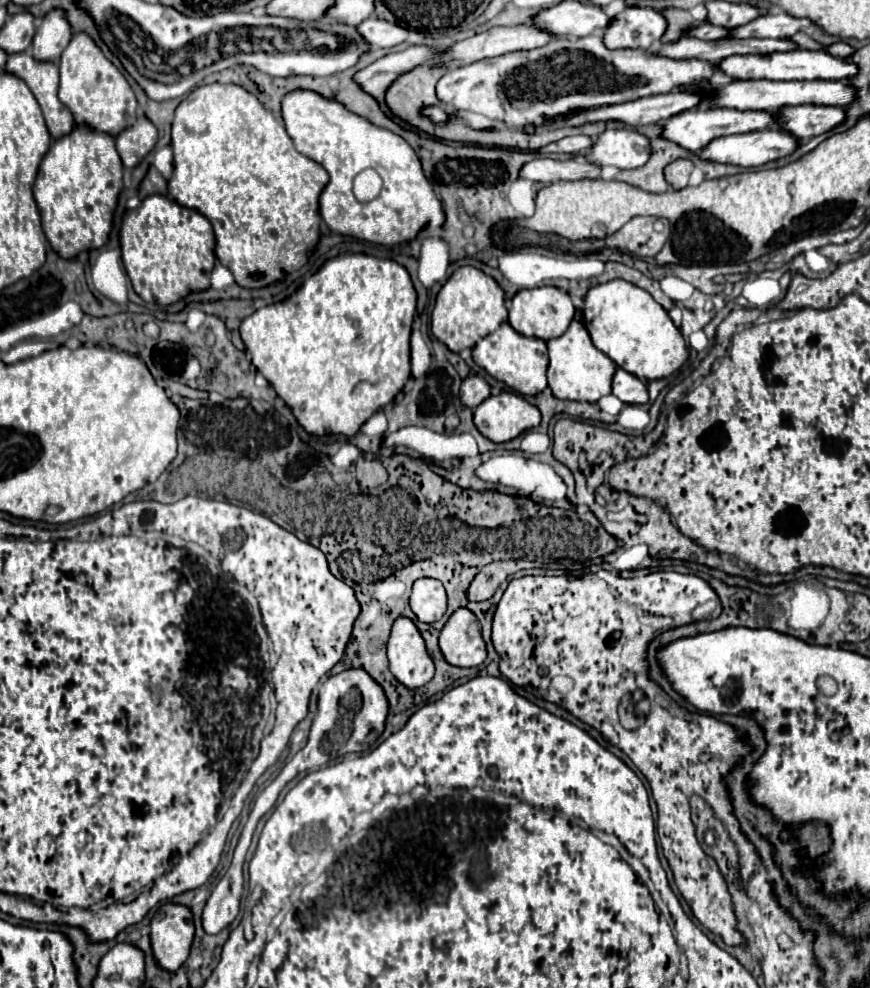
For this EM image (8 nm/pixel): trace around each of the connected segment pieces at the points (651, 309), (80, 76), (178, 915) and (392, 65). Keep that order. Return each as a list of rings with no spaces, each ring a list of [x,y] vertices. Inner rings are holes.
[[[614,279],[596,285],[584,299],[584,325],[596,349],[608,355],[618,367],[642,381],[654,381],[672,375],[688,359],[688,347],[680,329],[668,317],[668,311],[652,299],[644,289]]]
[[[76,33],[60,57],[60,91],[58,99],[70,109],[76,125],[88,125],[100,133],[116,137],[136,121],[136,95],[122,73],[102,55],[86,33]]]
[[[164,903],[150,923],[152,951],[160,967],[176,971],[190,953],[194,939],[192,911],[186,905]]]
[[[408,47],[406,51],[380,57],[378,61],[370,63],[368,67],[356,71],[352,79],[360,85],[360,89],[364,89],[370,97],[376,97],[376,101],[380,101],[380,105],[384,105],[384,93],[390,87],[390,83],[398,75],[414,69],[416,65],[432,61],[436,57],[436,53],[438,53],[438,49]]]

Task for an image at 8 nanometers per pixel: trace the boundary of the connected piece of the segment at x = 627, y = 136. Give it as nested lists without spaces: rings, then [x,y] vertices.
[[[608,129],[598,135],[584,157],[601,168],[602,179],[614,179],[621,170],[642,167],[648,155],[650,145],[646,137],[632,129]]]

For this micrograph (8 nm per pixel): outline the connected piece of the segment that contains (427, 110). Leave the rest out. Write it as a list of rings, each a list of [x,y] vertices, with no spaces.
[[[428,105],[420,113],[422,113],[422,117],[428,117],[434,125],[446,125],[450,119],[450,111],[440,105]]]

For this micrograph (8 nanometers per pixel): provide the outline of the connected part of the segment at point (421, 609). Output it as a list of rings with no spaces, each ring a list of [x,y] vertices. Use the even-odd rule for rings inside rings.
[[[422,577],[414,583],[410,607],[424,623],[434,623],[446,613],[446,591],[438,579]]]

